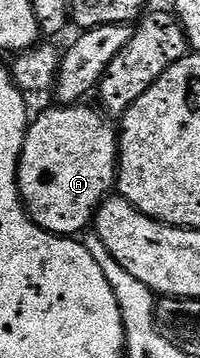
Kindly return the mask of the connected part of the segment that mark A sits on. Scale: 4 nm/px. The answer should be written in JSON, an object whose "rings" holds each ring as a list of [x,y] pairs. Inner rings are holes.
{"rings":[[[82,103],[52,107],[38,117],[36,114],[25,133],[21,162],[17,164],[17,190],[21,192],[25,212],[39,228],[47,230],[54,237],[76,238],[84,234],[92,226],[97,208],[114,192],[117,183],[118,130],[109,126],[110,118],[104,112],[96,108],[88,109],[87,106]]]}

